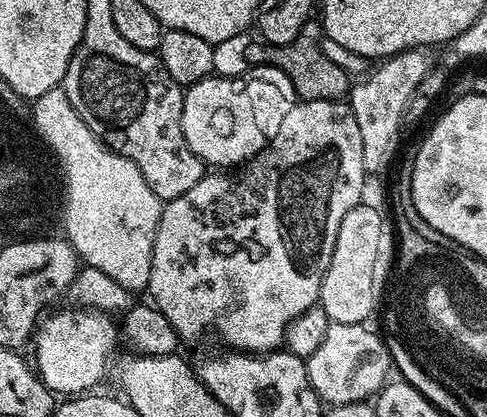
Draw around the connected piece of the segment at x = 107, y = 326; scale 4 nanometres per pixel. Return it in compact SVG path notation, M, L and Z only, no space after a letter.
M79 306L72 308L64 308L53 316L45 315L34 333L34 368L40 381L54 394L84 394L95 389L92 387L103 378L112 360L116 336L118 340L118 324L109 313Z

